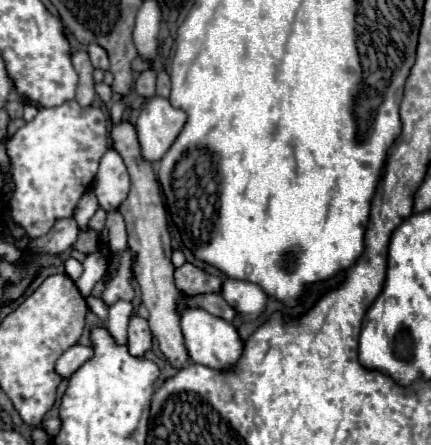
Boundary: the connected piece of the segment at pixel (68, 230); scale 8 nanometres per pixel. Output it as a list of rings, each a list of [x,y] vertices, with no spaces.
[[[62,218],[58,220],[48,234],[36,238],[32,242],[32,252],[48,252],[48,254],[60,254],[68,250],[76,238],[78,238],[78,224],[74,218]]]

